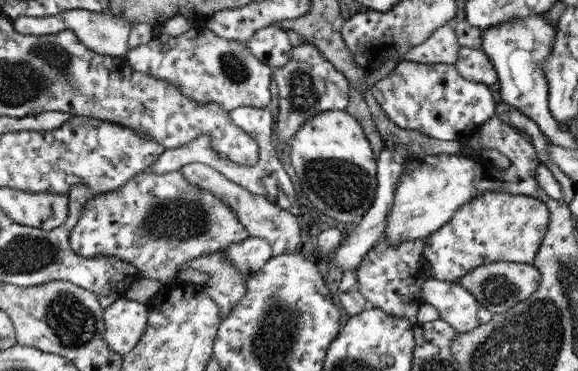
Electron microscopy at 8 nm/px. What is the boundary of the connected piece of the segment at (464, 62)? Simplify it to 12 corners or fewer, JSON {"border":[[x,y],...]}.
{"border":[[461,47],[452,65],[464,79],[493,84],[490,60]]}

